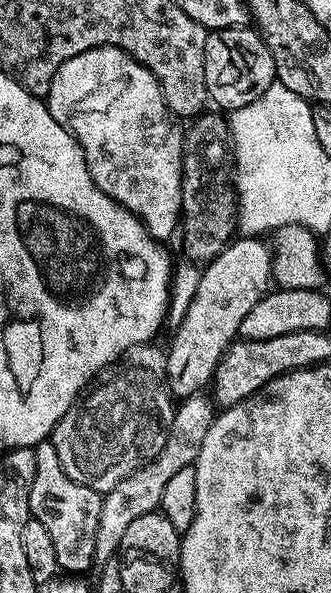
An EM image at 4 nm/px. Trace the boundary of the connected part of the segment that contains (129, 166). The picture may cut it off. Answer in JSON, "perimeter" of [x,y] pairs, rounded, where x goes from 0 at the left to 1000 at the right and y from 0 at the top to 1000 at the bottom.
{"perimeter":[[[305,76],[287,83],[254,86],[242,93],[218,93],[218,99],[205,99],[169,120],[169,126],[151,142],[151,155],[133,165],[151,191],[169,201],[169,207],[181,207],[193,216],[208,218],[236,234],[236,245],[254,253],[254,268],[266,288],[278,295],[278,302],[290,309],[290,315],[302,315],[302,322],[314,322],[314,329],[326,329],[350,342],[363,342],[387,356],[399,356],[417,368],[429,371],[429,381],[447,388],[456,400],[480,410],[502,410],[514,398],[535,395],[544,386],[544,368],[550,364],[550,261],[556,256],[556,218],[532,202],[523,191],[502,179],[495,160],[483,153],[483,140],[459,126],[459,120],[447,120],[447,113],[435,113],[411,99],[399,99],[372,83],[353,83],[335,76]]]}

